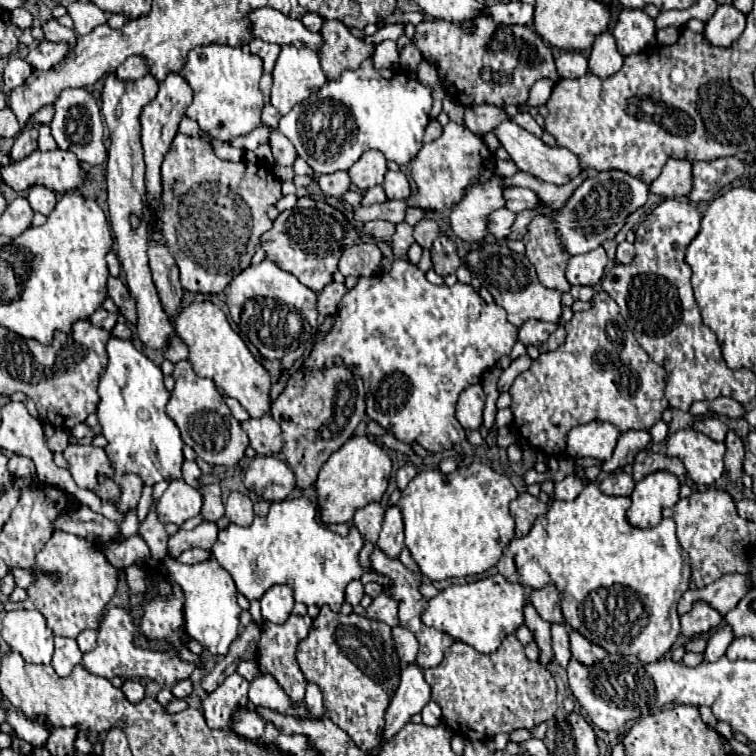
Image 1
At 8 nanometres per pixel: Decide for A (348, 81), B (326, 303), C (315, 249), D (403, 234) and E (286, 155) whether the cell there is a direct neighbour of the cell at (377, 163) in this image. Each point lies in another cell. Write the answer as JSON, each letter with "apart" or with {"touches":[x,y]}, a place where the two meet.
{"A":{"touches":[369,150]},"B":"apart","C":"apart","D":"apart","E":"apart"}

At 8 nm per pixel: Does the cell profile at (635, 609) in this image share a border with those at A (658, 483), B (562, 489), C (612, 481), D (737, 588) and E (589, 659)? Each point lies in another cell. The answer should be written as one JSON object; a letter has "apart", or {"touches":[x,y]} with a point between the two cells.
{"A":{"touches":[637,526]},"B":{"touches":[571,500]},"C":{"touches":[609,494]},"D":{"touches":[680,598]},"E":{"touches":[589,641]}}

